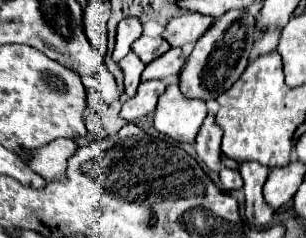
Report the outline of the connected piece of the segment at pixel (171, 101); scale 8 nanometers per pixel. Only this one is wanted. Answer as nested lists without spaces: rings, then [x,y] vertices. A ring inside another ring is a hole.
[[[179,79],[167,85],[155,109],[155,129],[183,143],[193,143],[195,135],[207,117],[207,107],[199,99],[183,97]]]

